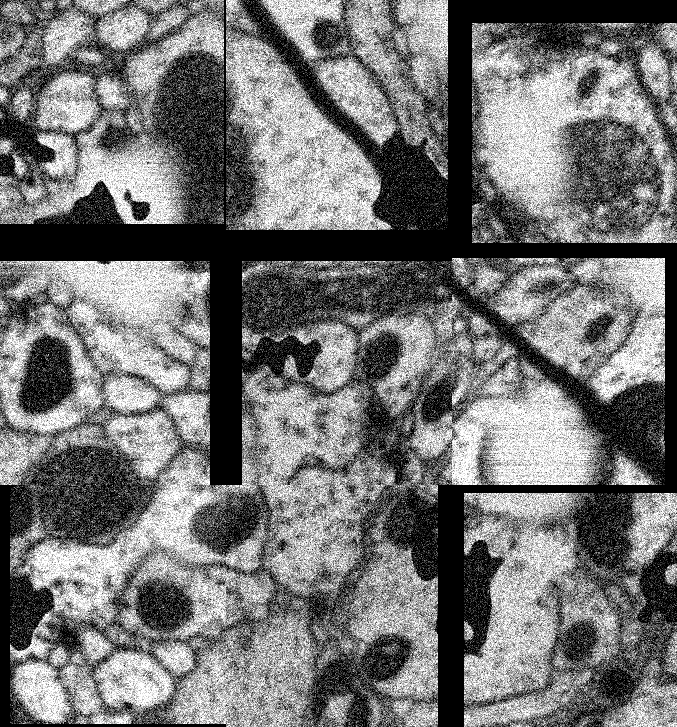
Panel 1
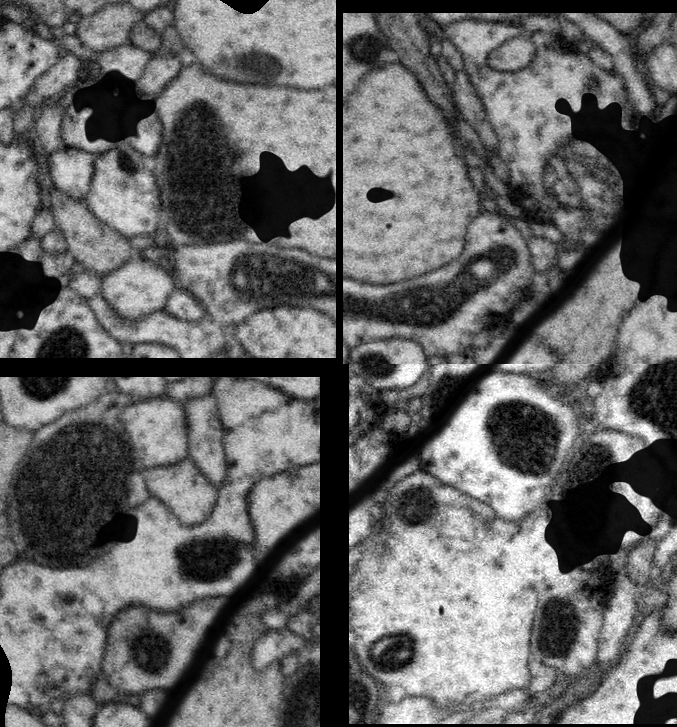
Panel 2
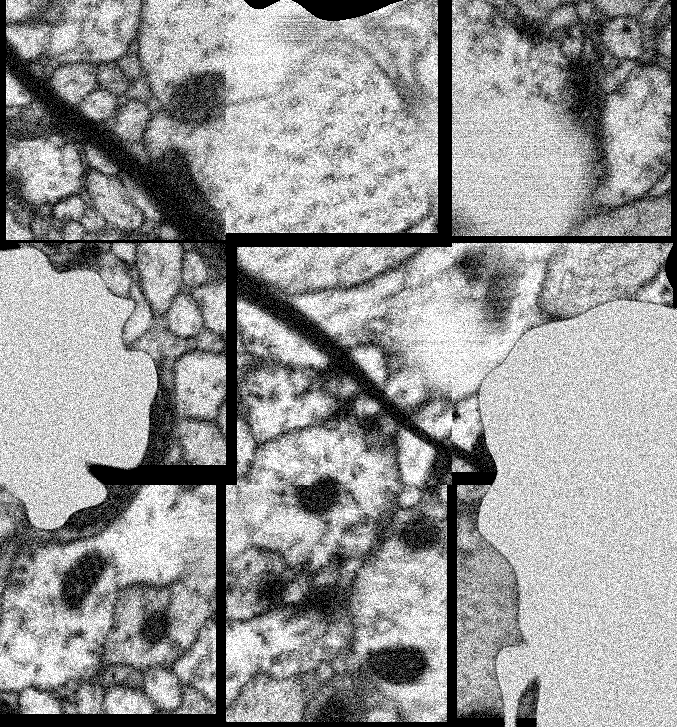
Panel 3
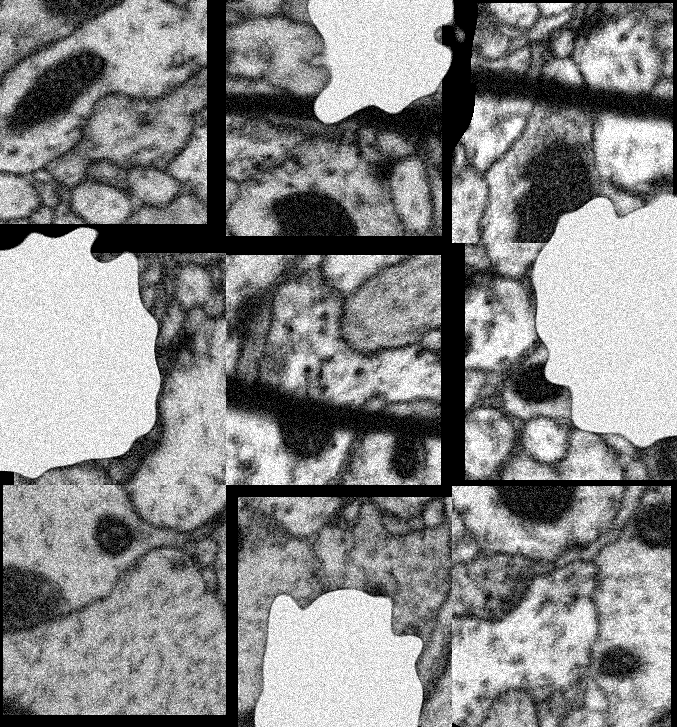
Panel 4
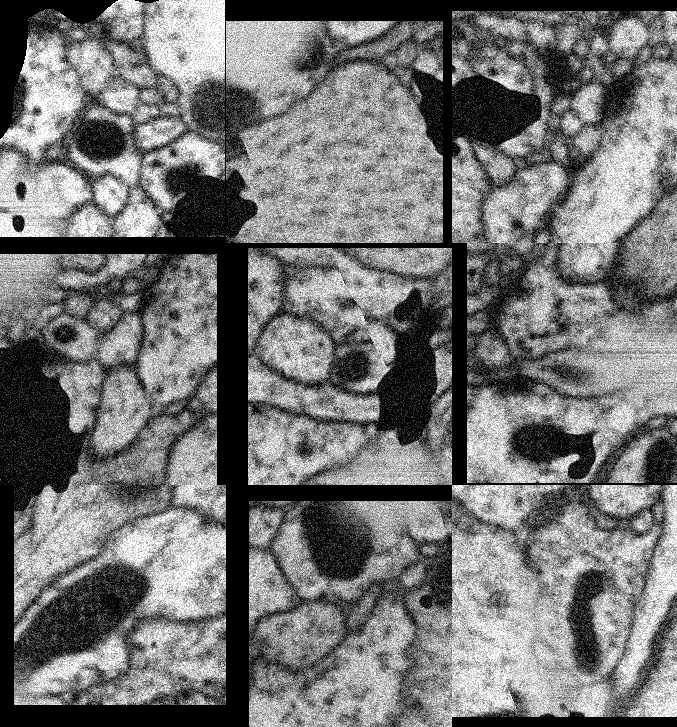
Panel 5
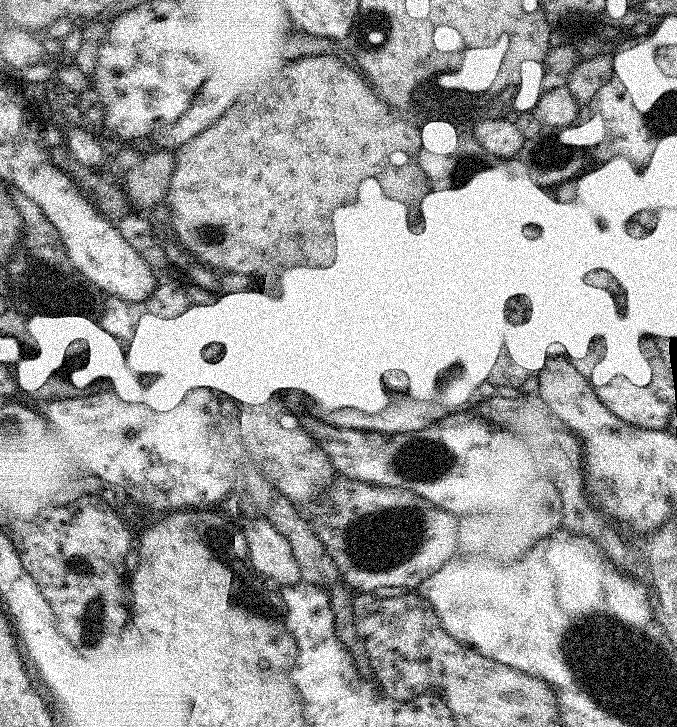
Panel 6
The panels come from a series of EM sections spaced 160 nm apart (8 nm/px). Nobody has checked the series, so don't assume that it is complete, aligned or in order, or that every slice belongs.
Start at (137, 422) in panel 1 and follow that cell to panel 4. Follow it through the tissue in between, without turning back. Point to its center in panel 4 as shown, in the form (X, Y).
(630, 142)

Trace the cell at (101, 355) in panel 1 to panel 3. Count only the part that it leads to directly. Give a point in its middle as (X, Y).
(219, 303)

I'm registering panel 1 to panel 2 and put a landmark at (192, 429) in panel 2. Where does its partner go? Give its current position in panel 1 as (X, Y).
(193, 438)

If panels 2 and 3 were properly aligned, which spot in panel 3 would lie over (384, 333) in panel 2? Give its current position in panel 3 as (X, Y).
(346, 336)

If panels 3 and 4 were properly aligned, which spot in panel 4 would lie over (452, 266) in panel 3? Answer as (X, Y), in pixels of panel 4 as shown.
(228, 315)

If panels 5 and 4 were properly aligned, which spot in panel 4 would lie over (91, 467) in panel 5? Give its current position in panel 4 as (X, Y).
(536, 148)

